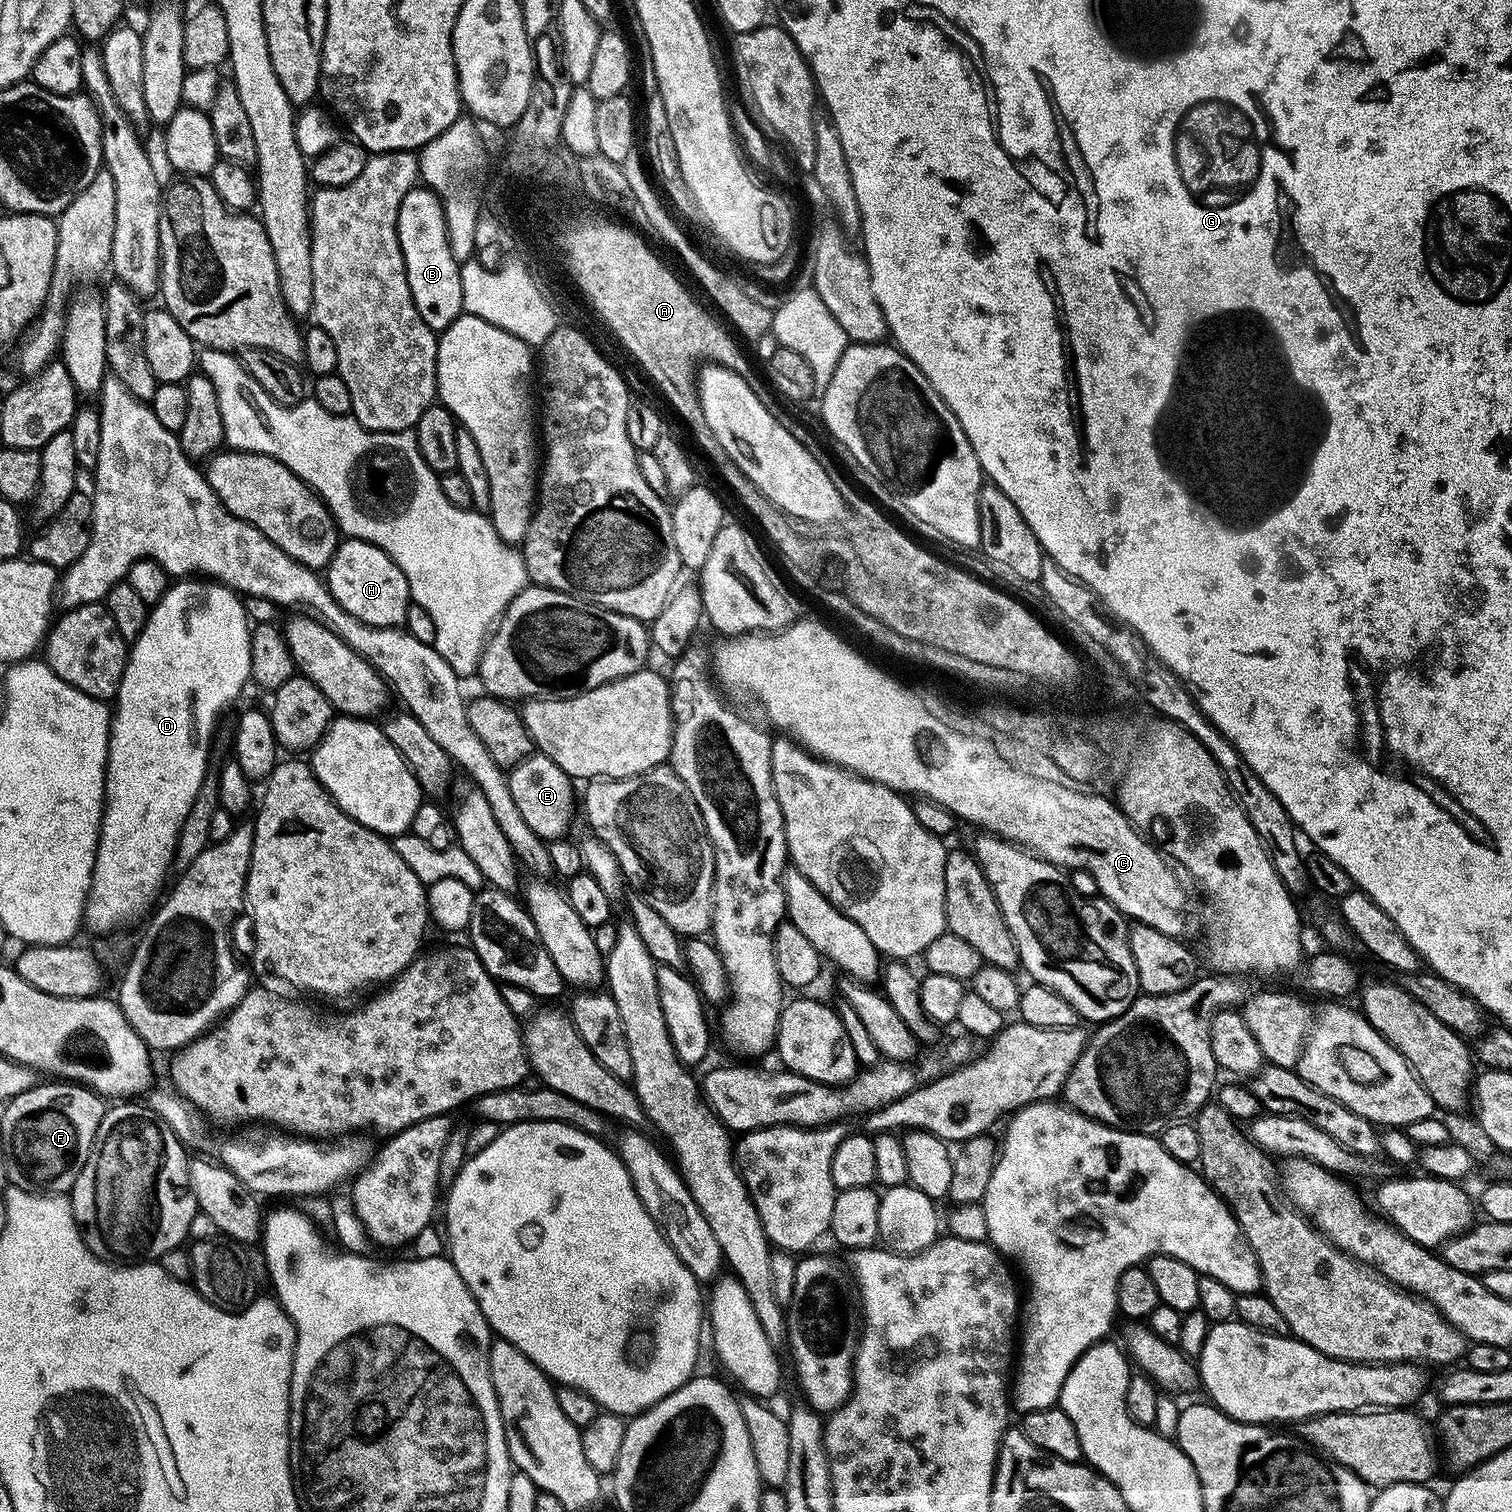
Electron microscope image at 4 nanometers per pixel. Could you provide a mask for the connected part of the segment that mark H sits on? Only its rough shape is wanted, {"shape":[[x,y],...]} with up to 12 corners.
{"shape":[[345,539],[332,597],[375,628],[404,628],[406,574],[378,546]]}

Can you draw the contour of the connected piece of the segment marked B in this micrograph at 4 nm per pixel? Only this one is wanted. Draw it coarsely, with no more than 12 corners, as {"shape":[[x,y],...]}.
{"shape":[[406,194],[398,238],[414,306],[442,334],[465,315],[442,200]]}

